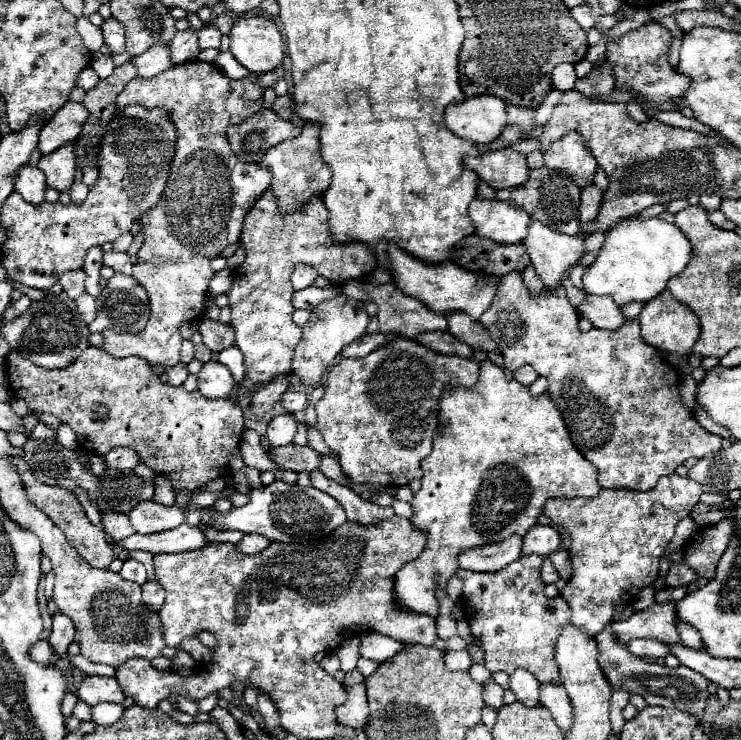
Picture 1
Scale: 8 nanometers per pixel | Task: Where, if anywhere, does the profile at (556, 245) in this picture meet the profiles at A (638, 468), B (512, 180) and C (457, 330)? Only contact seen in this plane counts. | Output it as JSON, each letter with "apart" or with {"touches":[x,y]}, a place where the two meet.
{"A":{"touches":[551,290]},"B":"apart","C":"apart"}

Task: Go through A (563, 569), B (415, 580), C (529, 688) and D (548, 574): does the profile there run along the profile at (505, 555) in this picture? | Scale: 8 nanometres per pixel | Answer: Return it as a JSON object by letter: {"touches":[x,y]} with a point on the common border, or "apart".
{"A":"apart","B":{"touches":[484,545]},"C":"apart","D":"apart"}

